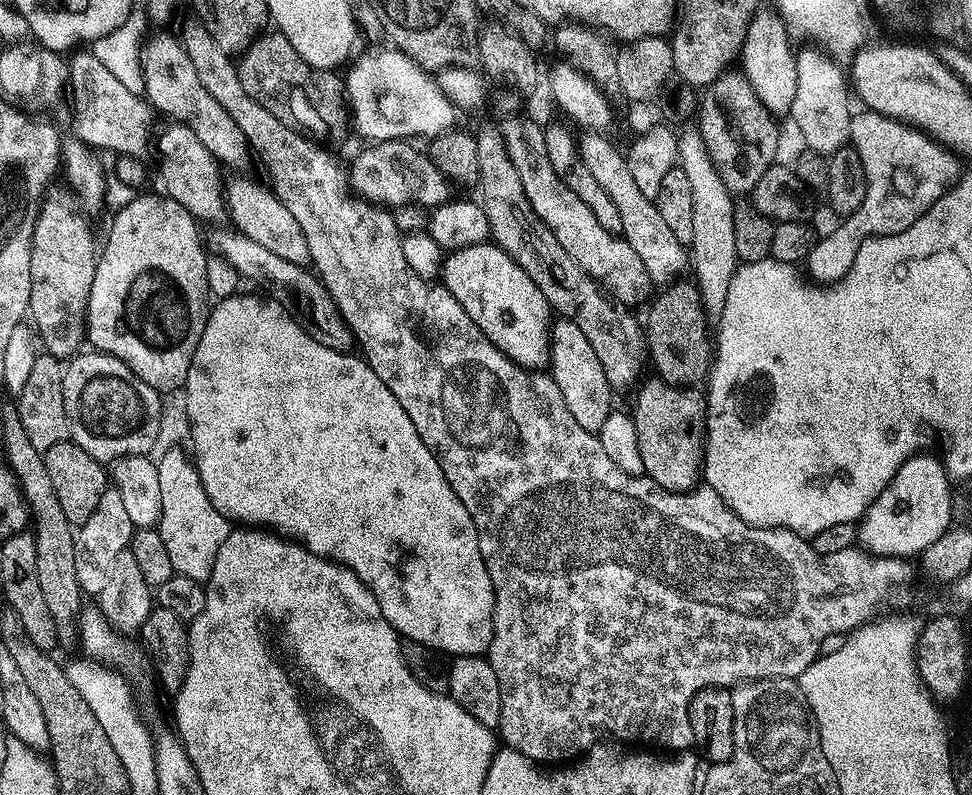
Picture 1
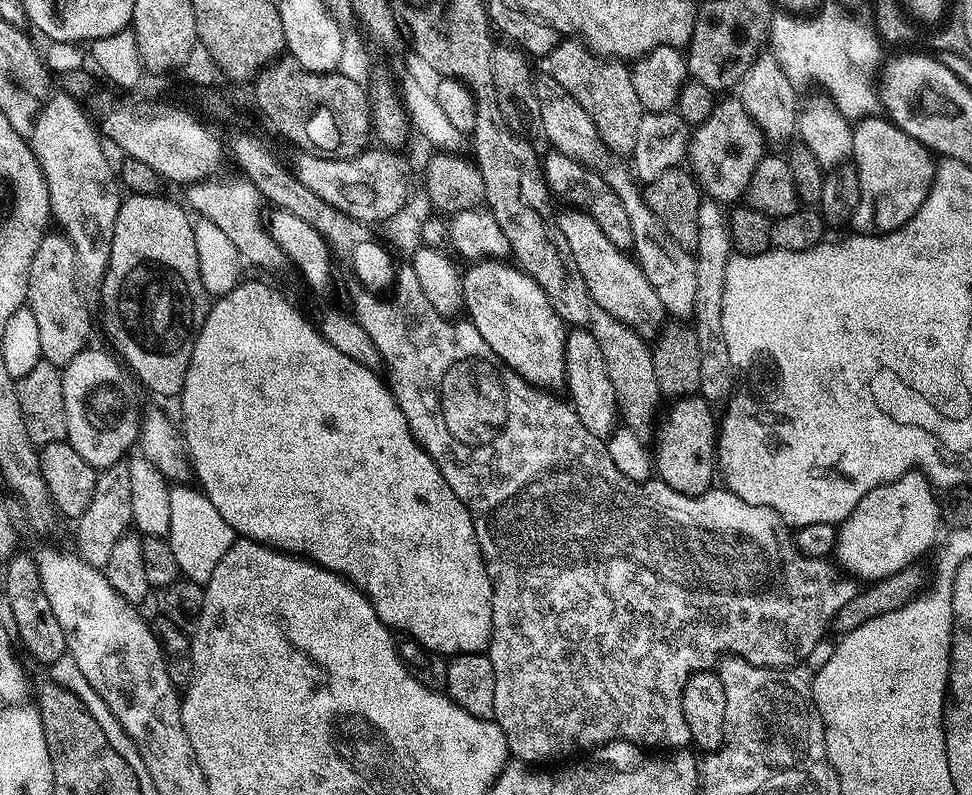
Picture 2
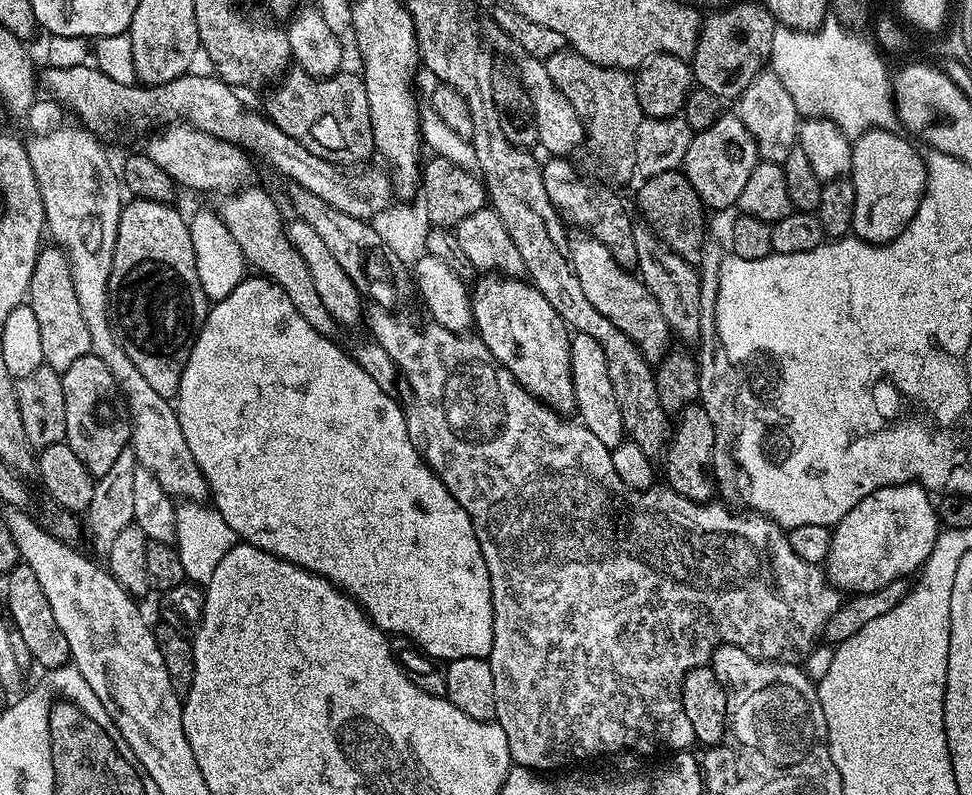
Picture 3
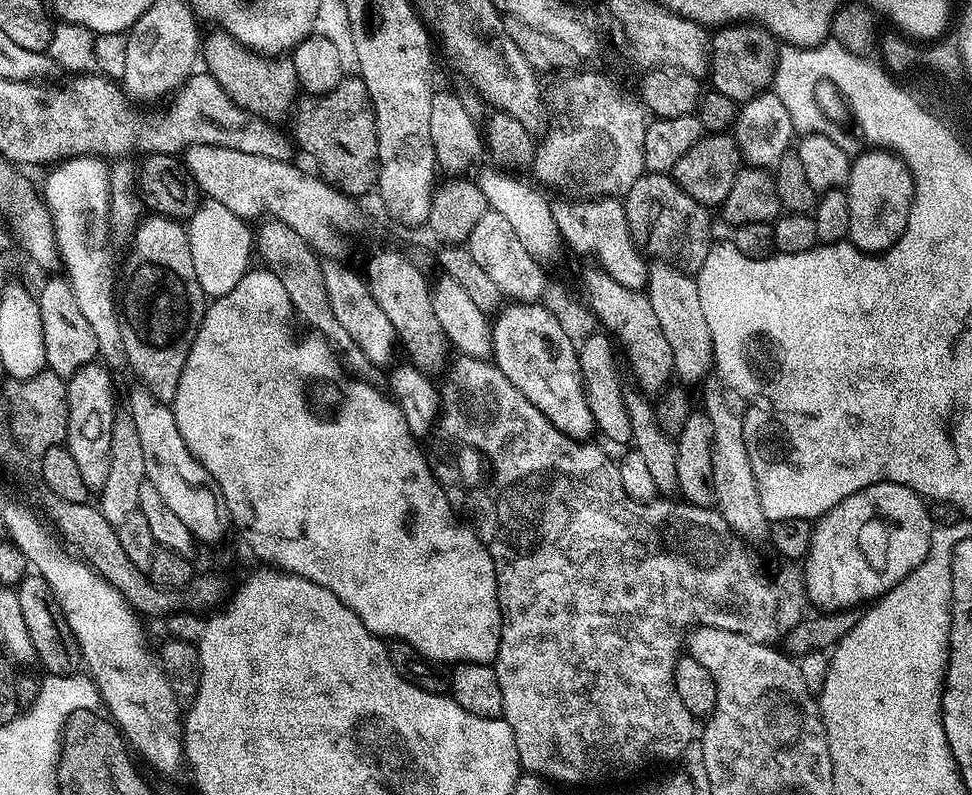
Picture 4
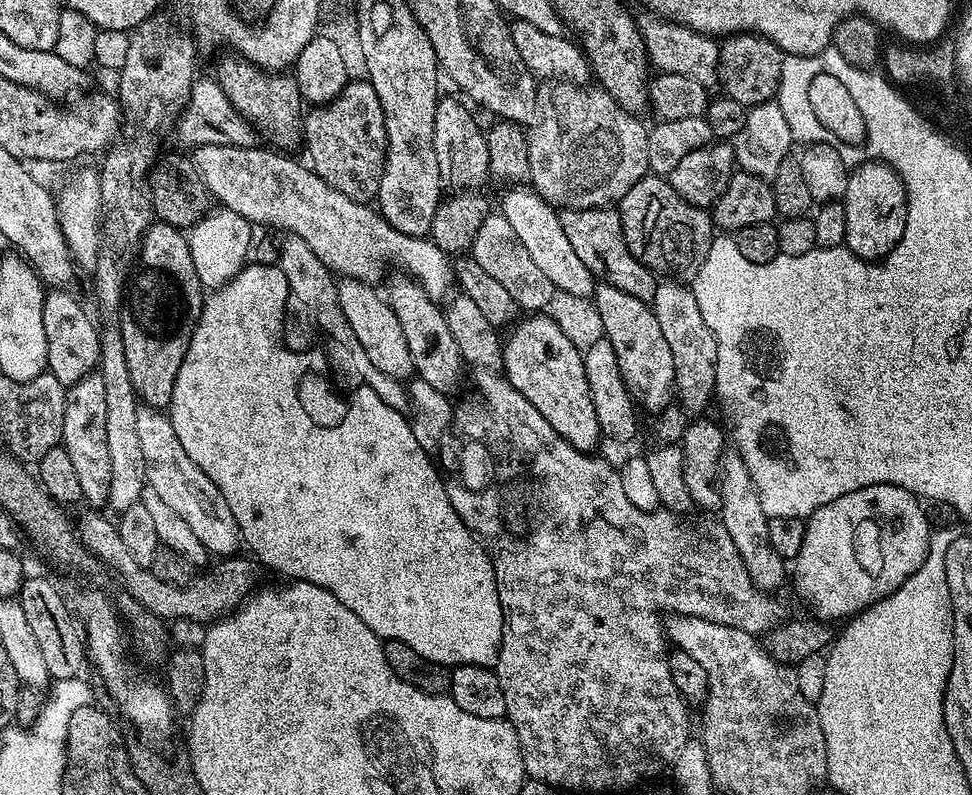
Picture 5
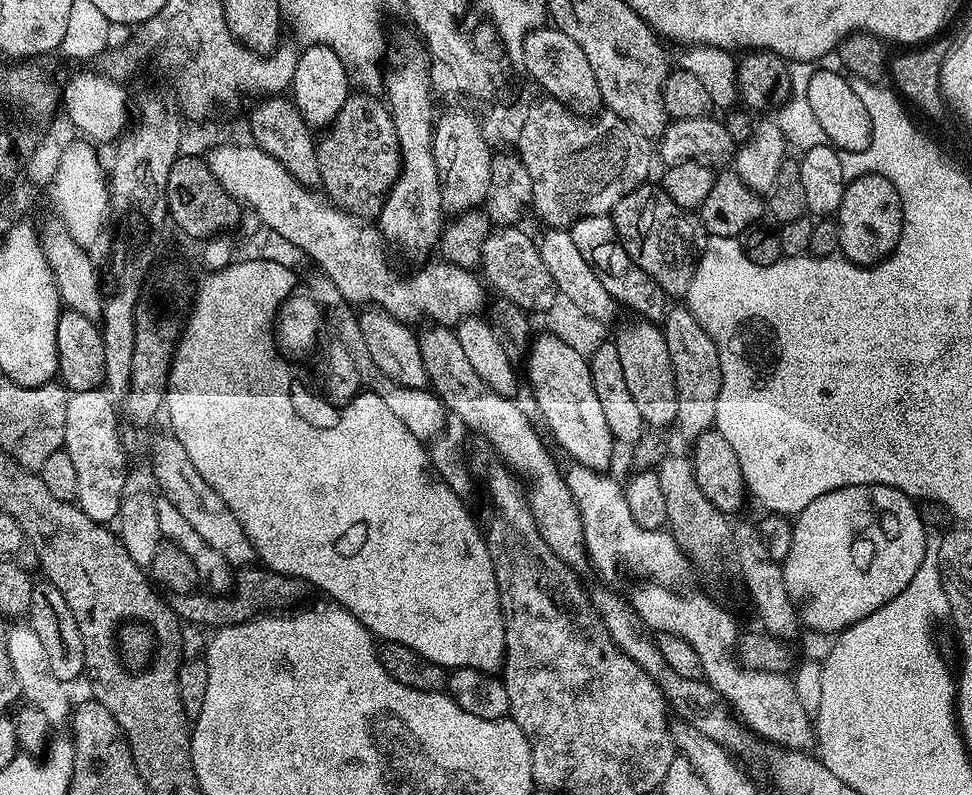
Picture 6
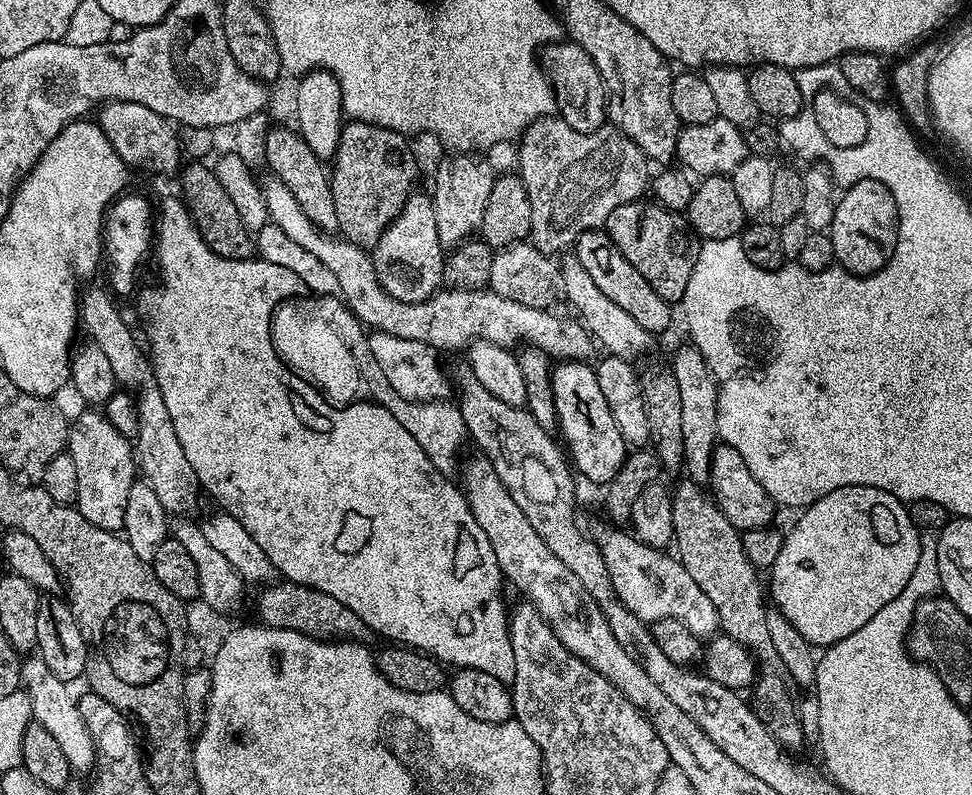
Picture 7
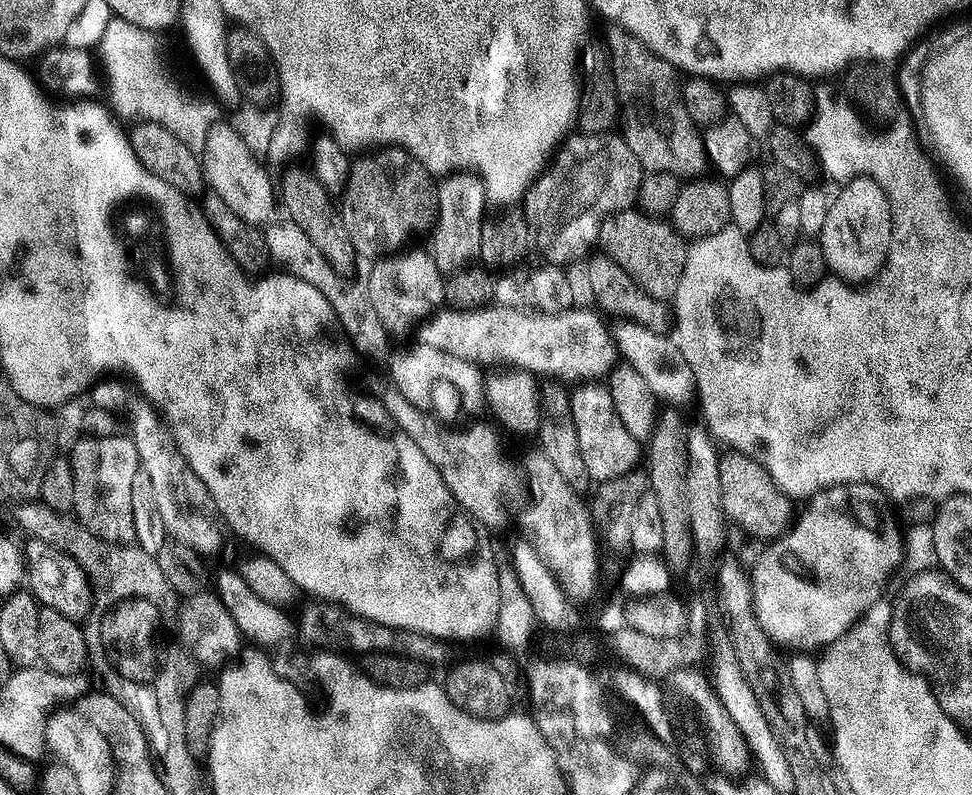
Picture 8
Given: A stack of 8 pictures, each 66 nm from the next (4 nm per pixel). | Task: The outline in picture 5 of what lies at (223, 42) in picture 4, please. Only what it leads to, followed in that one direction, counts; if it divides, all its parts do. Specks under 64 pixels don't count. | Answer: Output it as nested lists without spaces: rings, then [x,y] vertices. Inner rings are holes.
[[[231,55],[224,57],[219,62],[216,72],[214,72],[214,79],[222,86],[226,98],[230,98],[234,110],[238,110],[244,115],[257,133],[264,135],[265,132],[277,144],[273,144],[277,149],[288,154],[295,153],[295,148],[299,149],[302,144],[302,111],[300,112],[302,97],[298,90],[295,75],[285,74],[284,72],[270,72],[267,68],[260,68],[257,64],[251,64],[249,60],[244,59],[243,55]]]

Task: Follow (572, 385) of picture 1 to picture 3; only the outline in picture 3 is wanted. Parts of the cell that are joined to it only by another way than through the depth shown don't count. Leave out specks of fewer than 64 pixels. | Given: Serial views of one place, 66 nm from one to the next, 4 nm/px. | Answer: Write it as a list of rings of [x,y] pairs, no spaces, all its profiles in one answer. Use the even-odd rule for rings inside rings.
[[[576,332],[572,336],[572,345],[570,346],[570,374],[574,382],[574,398],[576,399],[575,415],[578,417],[579,423],[584,424],[586,430],[590,430],[590,434],[594,434],[594,438],[598,438],[598,442],[602,442],[602,446],[606,446],[610,450],[618,447],[626,438],[624,423],[622,422],[622,410],[618,410],[618,398],[614,398],[614,385],[610,382],[610,373],[606,371],[606,354],[602,354],[602,346],[598,346],[598,338],[590,338],[590,334],[582,334],[581,332]]]

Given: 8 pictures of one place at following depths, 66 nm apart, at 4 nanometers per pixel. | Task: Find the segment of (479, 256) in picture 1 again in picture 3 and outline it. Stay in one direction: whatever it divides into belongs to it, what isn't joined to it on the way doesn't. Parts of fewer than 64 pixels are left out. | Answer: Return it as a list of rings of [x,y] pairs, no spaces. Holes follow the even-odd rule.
[[[484,274],[474,287],[470,292],[474,328],[490,354],[514,374],[535,400],[561,414],[575,413],[574,382],[570,374],[572,336],[558,310],[524,278]]]

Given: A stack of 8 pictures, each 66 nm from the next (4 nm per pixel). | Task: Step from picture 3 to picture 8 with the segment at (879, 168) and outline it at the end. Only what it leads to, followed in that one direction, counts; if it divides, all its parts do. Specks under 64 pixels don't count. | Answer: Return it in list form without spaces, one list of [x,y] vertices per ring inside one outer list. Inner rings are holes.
[[[859,176],[847,181],[840,193],[831,197],[826,222],[818,235],[822,252],[826,254],[828,271],[833,277],[846,280],[853,286],[863,285],[869,280],[875,280],[884,269],[884,263],[888,260],[890,246],[892,245],[892,201],[889,189],[884,188],[878,182],[874,182],[872,176]]]

